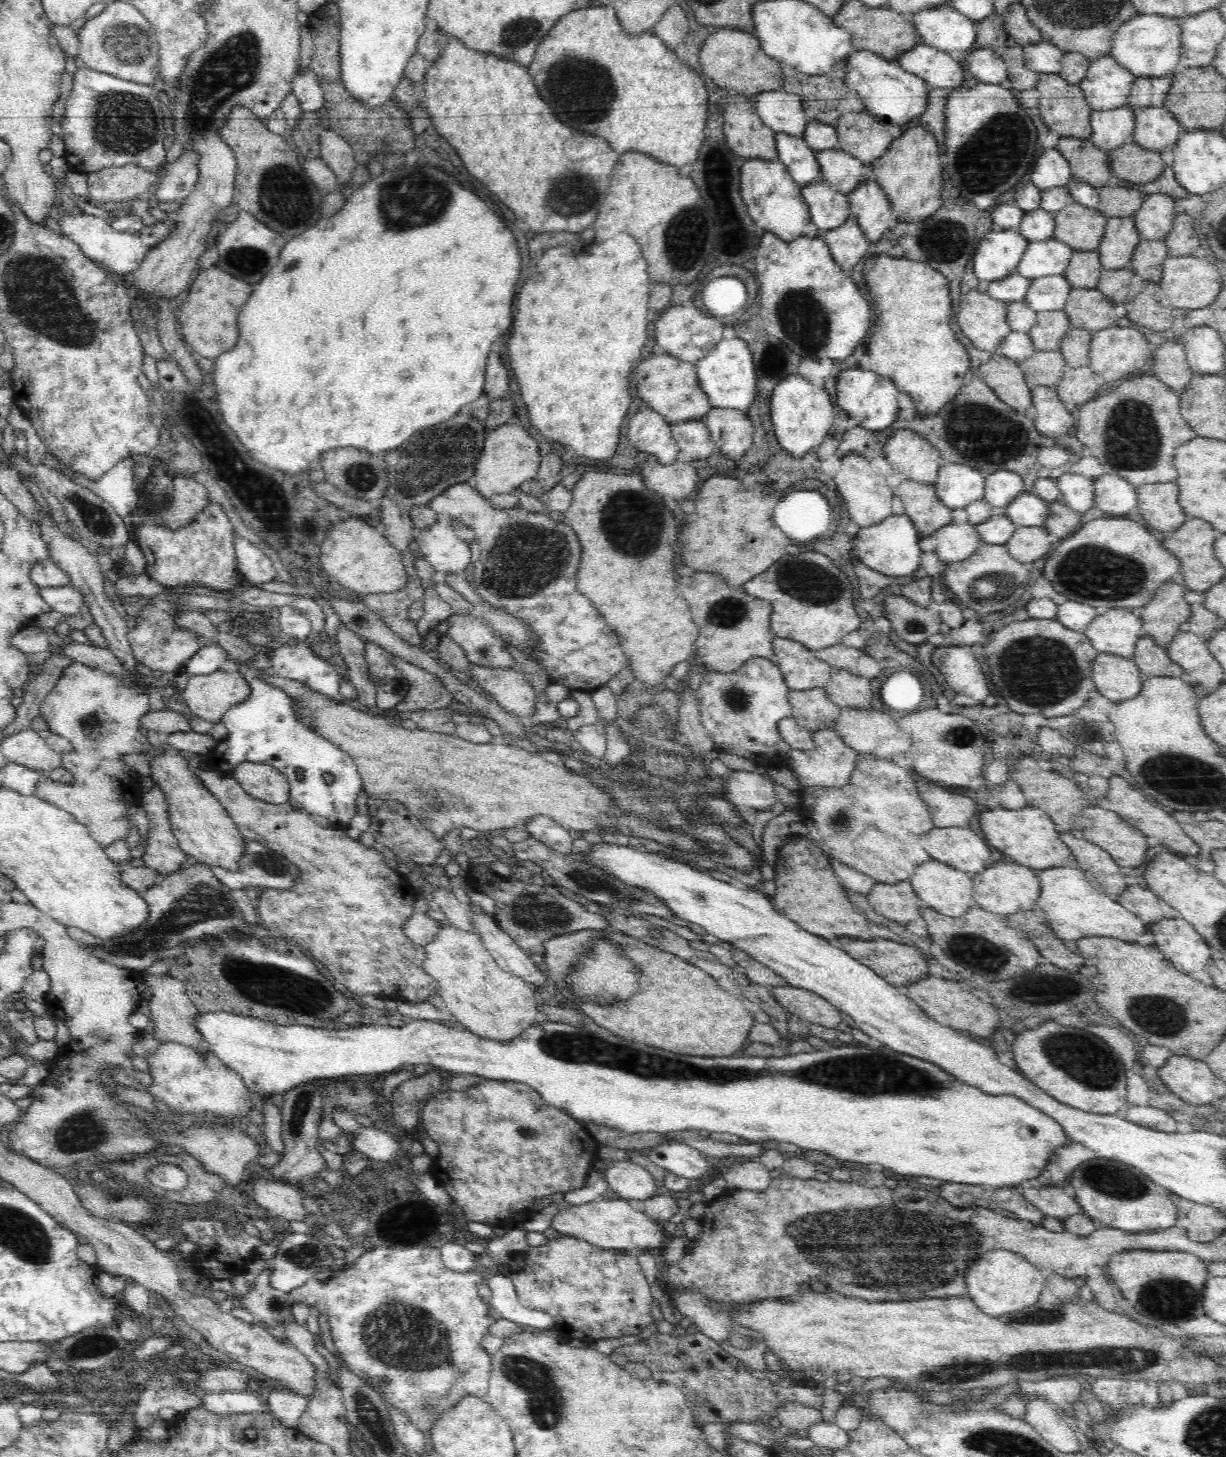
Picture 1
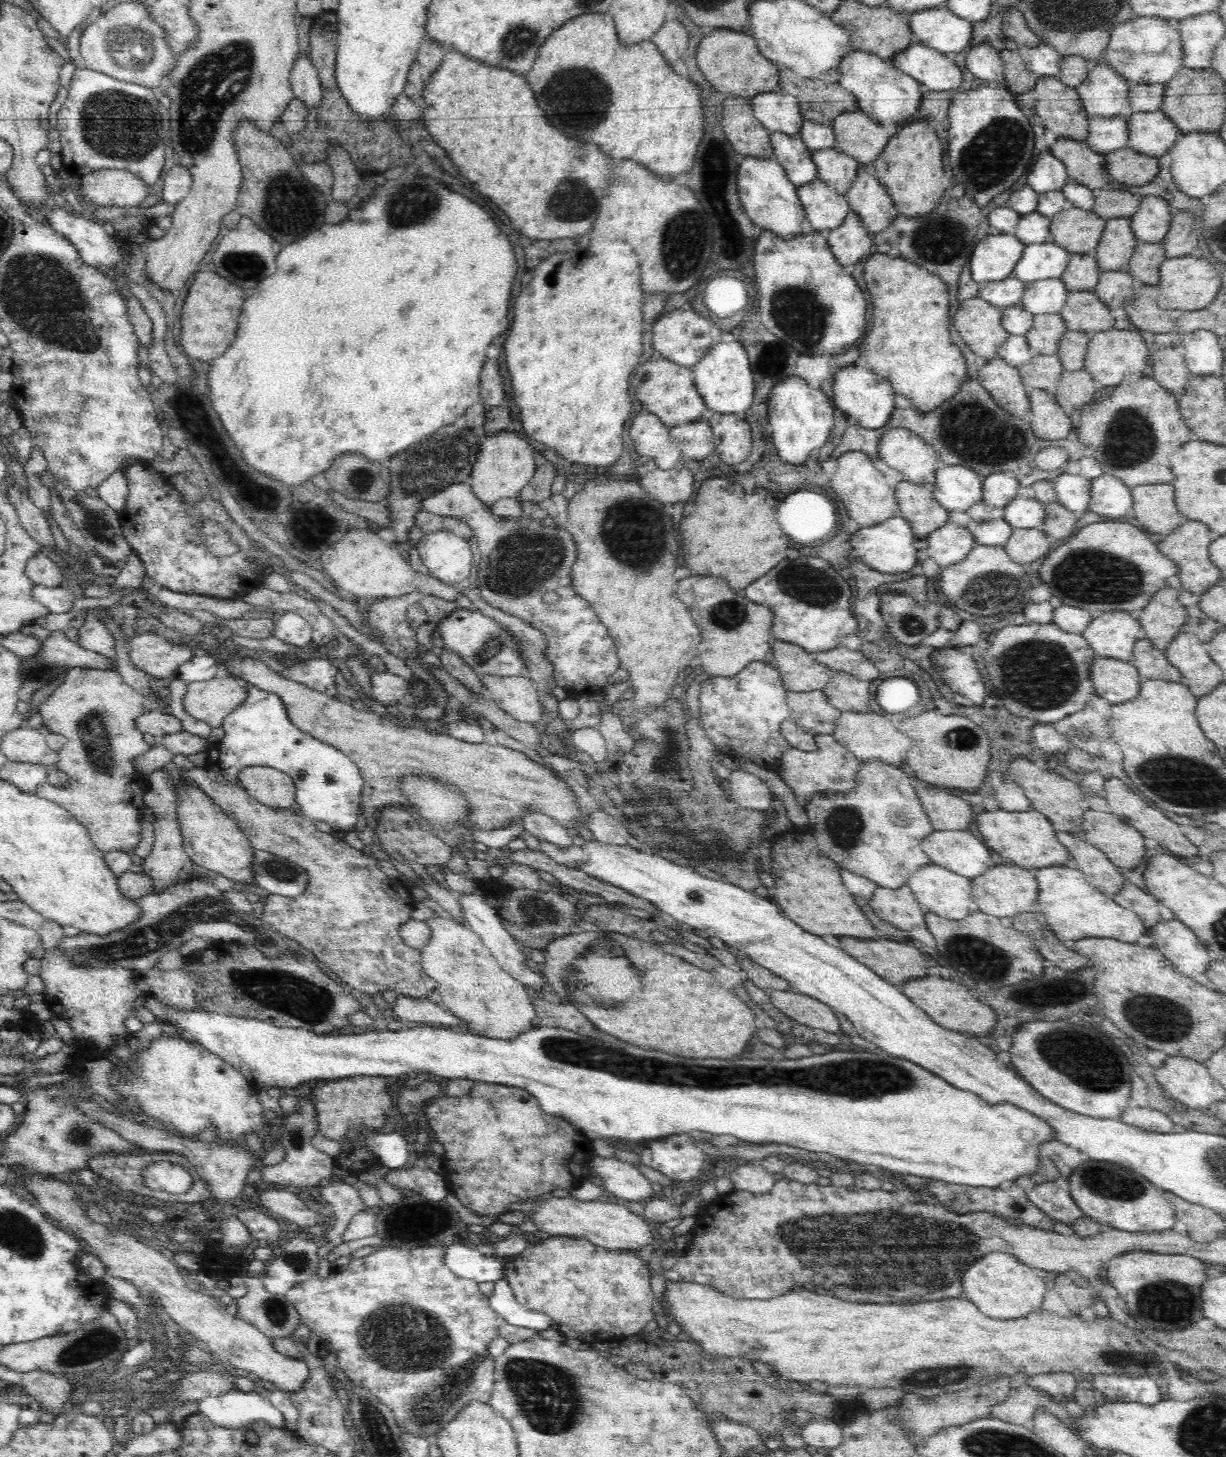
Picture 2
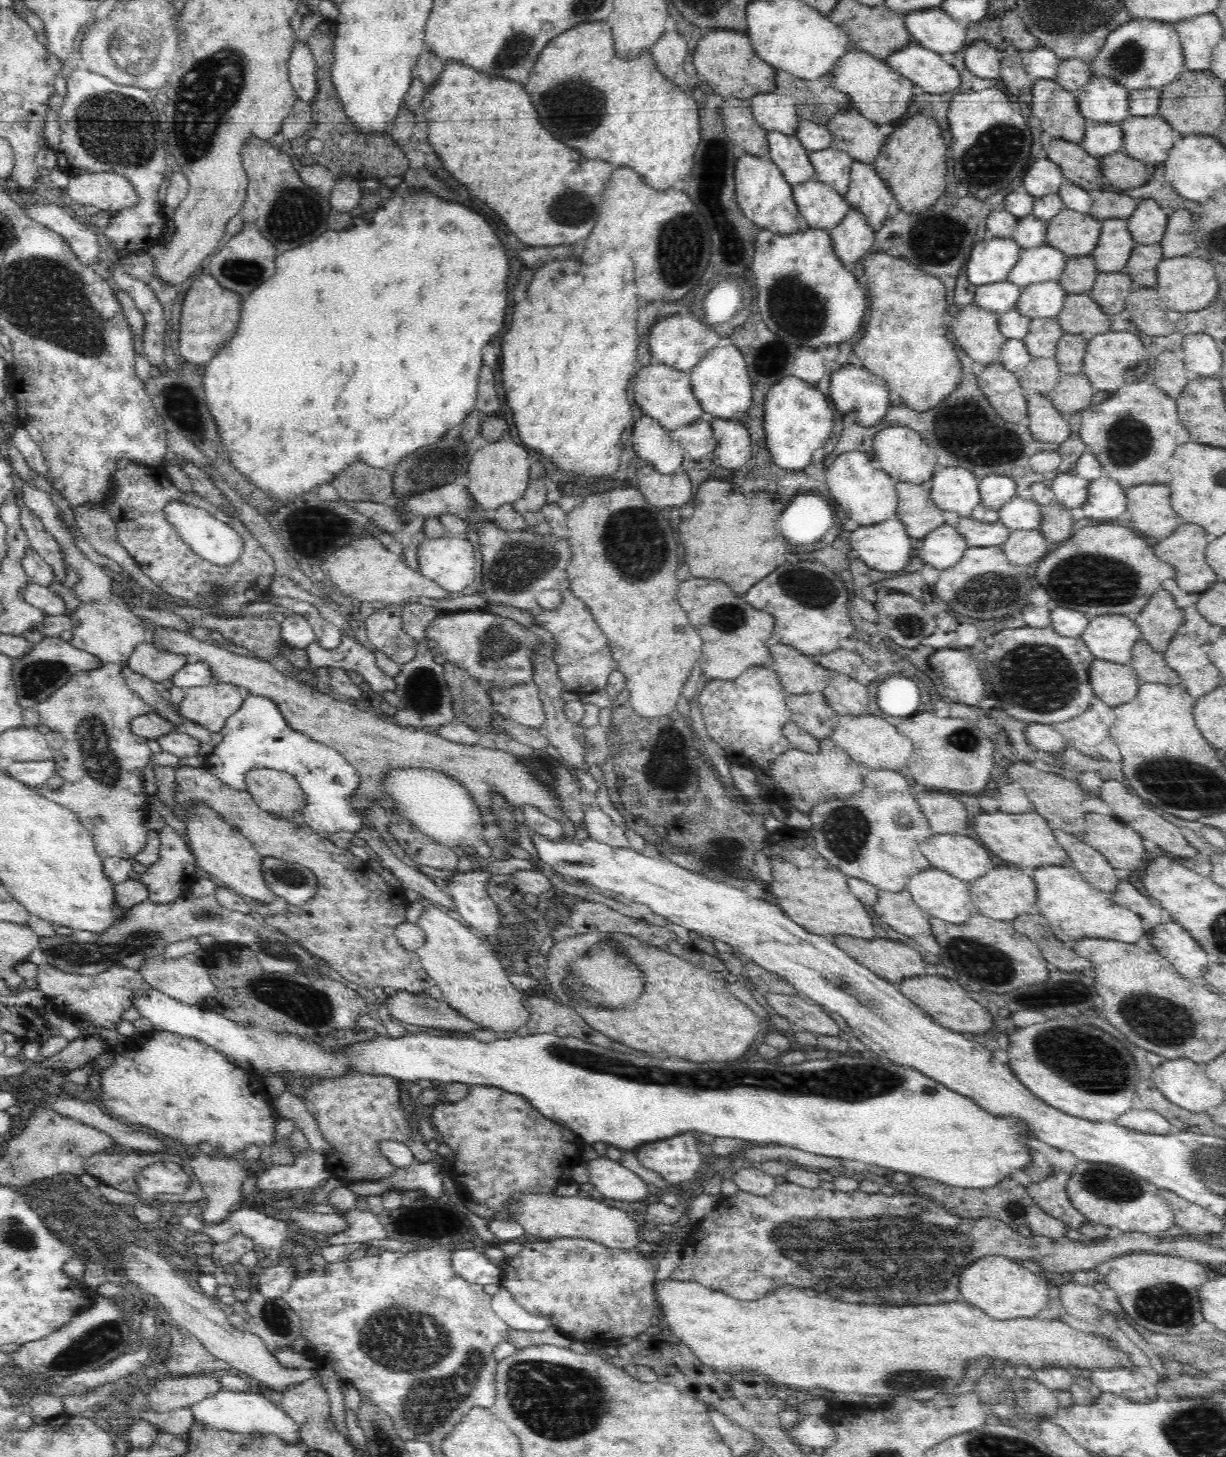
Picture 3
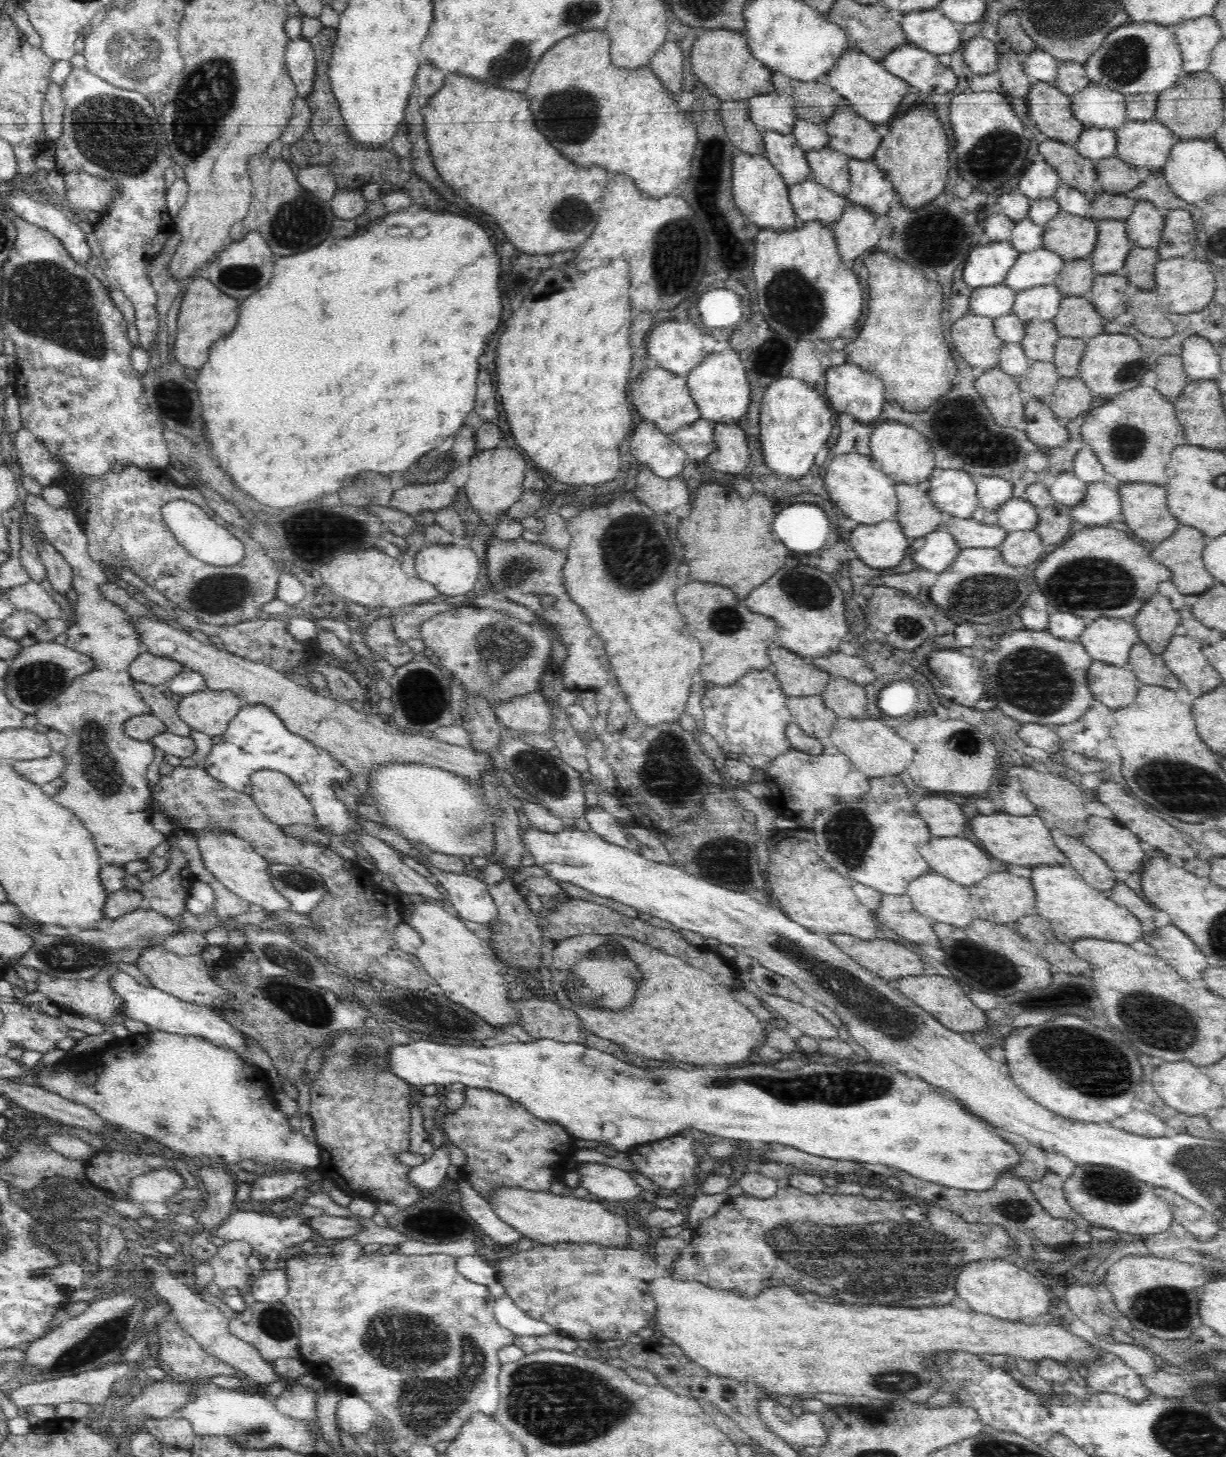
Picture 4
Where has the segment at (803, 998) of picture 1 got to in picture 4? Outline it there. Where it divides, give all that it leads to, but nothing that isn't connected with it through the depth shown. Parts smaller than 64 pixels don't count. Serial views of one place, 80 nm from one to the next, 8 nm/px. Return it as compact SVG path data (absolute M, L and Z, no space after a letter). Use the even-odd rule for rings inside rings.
M765 993L762 999L776 1010L778 1016L786 1019L790 1025L799 1028L806 1036L818 1039L840 1038L838 1036L838 1028L814 1009L788 1000L787 998L772 996L768 993Z

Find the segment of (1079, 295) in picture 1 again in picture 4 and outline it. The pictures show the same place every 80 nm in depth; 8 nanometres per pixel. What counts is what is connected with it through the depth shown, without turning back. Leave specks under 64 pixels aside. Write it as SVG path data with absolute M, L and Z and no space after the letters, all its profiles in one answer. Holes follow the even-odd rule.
M1068 296L1052 319L1060 337L1091 339L1102 334L1102 317L1085 296Z

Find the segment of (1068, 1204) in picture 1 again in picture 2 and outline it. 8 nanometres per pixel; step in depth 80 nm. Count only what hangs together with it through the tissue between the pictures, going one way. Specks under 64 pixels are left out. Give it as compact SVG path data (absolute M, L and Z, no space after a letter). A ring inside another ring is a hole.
M1054 1183L1040 1184L1032 1190L1026 1190L1025 1195L1048 1216L1064 1224L1072 1225L1078 1218L1085 1216L1073 1202L1071 1194L1059 1189Z

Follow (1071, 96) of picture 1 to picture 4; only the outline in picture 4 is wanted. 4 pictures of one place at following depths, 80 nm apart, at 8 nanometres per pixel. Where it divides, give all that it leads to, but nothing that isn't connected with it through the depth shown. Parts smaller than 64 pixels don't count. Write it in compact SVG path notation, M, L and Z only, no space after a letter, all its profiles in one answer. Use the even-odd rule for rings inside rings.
M1034 81L1028 93L1029 115L1036 131L1074 146L1085 126L1072 114L1071 95L1060 92L1050 81Z

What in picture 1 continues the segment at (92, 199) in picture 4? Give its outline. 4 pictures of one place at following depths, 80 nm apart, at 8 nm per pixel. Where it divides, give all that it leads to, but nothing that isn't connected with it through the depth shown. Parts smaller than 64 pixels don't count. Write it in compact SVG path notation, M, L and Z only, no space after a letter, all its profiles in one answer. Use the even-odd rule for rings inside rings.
M127 164L122 167L112 166L105 167L100 171L88 173L88 191L89 197L97 204L107 204L109 202L129 204L140 196L146 196L153 182L159 181L159 172L162 172L165 166L154 173L144 171L138 164Z

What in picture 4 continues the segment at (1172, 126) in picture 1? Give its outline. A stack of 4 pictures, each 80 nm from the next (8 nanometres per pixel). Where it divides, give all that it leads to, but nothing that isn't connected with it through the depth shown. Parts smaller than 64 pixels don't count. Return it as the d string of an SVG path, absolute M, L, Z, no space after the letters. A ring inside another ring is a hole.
M1126 120L1115 130L1115 156L1145 175L1161 170L1168 162L1169 152L1180 140L1167 126L1157 120Z

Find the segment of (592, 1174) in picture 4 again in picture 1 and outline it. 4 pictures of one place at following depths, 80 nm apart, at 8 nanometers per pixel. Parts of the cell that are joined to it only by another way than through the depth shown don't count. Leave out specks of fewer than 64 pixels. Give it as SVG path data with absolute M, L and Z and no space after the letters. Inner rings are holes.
M630 1161L611 1162L604 1170L606 1183L618 1197L626 1200L647 1200L657 1190L650 1171Z

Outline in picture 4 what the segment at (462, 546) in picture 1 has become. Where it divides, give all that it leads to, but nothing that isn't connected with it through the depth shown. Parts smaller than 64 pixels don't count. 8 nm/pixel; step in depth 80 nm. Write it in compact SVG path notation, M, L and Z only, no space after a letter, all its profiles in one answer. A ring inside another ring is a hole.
M426 544L415 558L415 570L422 580L433 584L439 594L444 596L464 596L478 585L478 572L480 572L480 560L472 551L470 545L458 547L454 544Z

